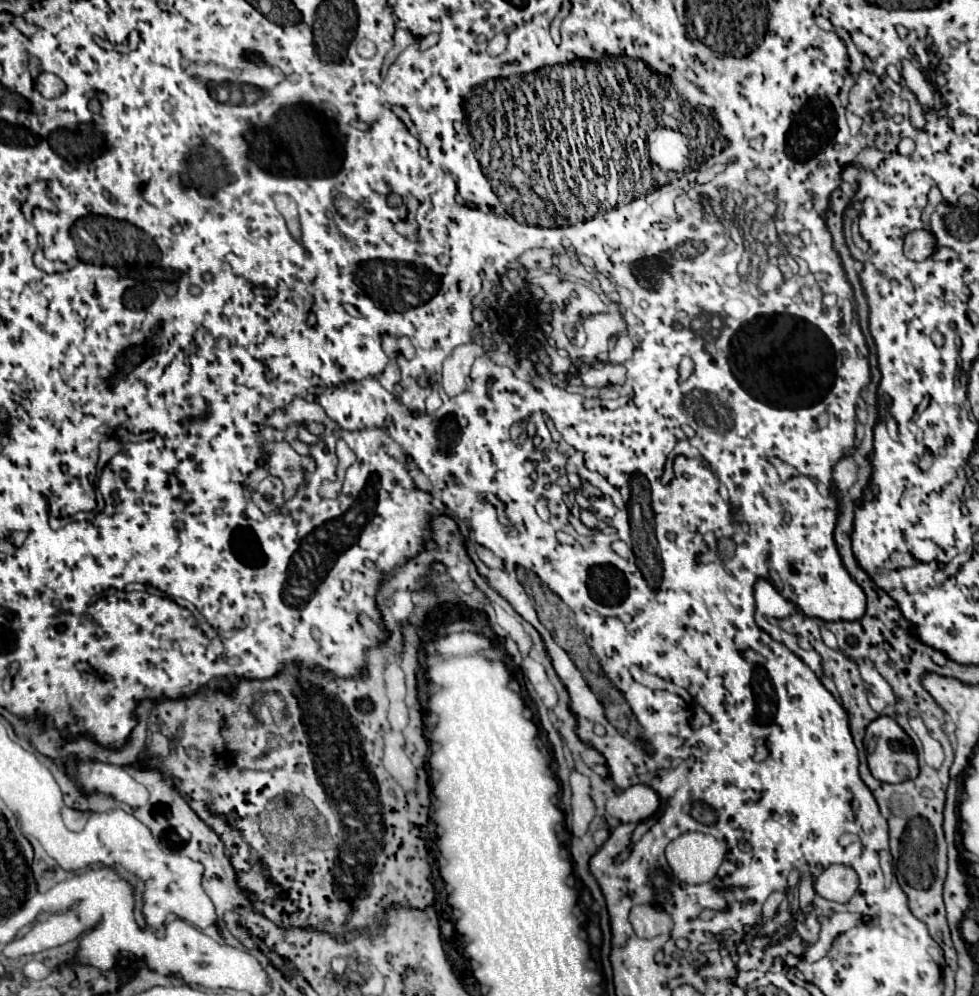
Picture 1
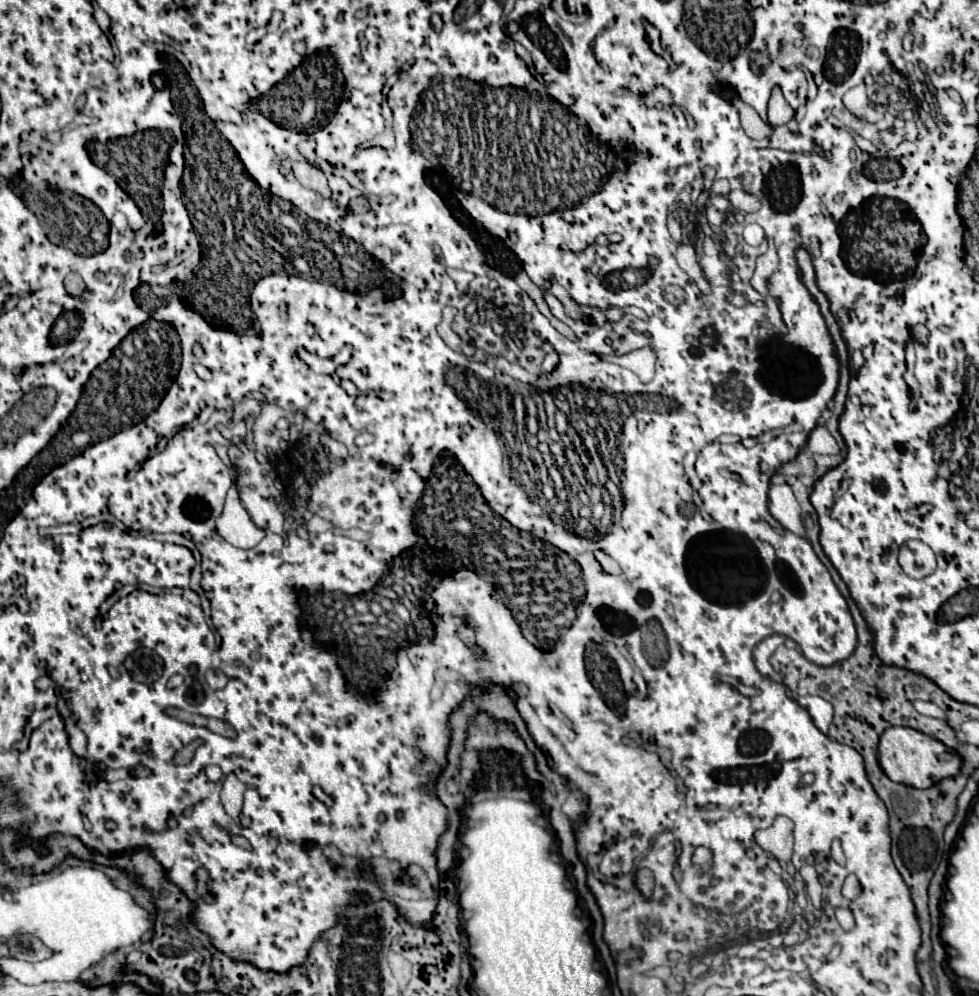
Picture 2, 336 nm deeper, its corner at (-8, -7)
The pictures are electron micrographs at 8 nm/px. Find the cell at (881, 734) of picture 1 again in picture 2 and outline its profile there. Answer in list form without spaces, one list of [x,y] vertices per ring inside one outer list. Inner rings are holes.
[[[889,727],[879,741],[879,763],[891,781],[911,785],[917,789],[927,789],[939,783],[941,779],[959,775],[963,759],[955,749],[943,745],[939,739],[933,739],[917,729]]]

